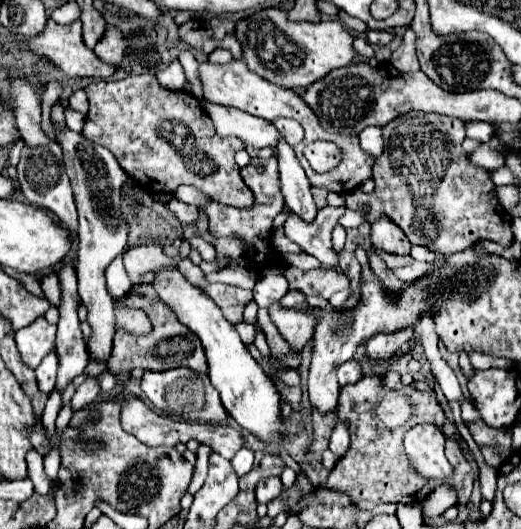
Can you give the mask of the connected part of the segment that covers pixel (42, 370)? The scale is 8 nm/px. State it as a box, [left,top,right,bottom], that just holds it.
[35,351,57,393]

